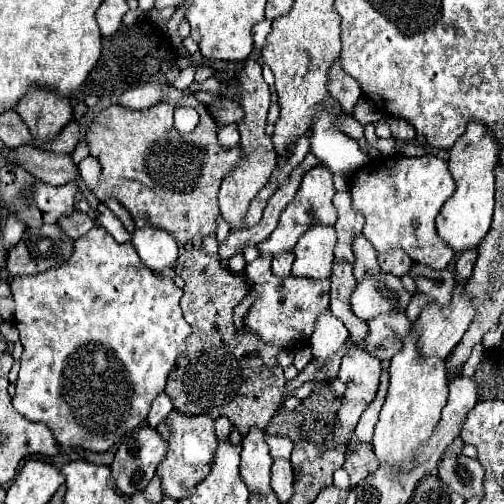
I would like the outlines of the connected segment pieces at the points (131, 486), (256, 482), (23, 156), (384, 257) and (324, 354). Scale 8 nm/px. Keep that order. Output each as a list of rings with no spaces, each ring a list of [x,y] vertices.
[[[150,426],[134,430],[118,446],[116,458],[110,464],[116,488],[124,496],[142,492],[154,478],[156,468],[164,456],[166,440],[162,440],[162,436],[156,430],[152,430]]]
[[[254,428],[242,440],[242,452],[240,452],[240,476],[250,492],[256,494],[272,492],[270,466],[272,456],[268,452],[268,444],[264,442],[264,432],[260,428]]]
[[[20,146],[12,150],[12,160],[22,164],[32,176],[46,184],[64,186],[70,182],[78,182],[78,168],[74,166],[70,156],[38,150],[34,146]]]
[[[394,248],[394,250],[388,250],[388,252],[378,252],[378,264],[384,272],[390,272],[390,274],[402,278],[410,270],[412,260],[404,250]]]
[[[330,310],[322,312],[310,338],[314,364],[322,364],[326,358],[330,358],[346,340],[348,340],[346,326],[342,326],[342,322],[336,316],[332,316]]]

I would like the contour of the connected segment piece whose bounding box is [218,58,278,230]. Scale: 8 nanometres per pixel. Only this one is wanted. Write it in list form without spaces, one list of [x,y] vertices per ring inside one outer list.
[[[248,58],[244,70],[238,74],[238,92],[240,92],[240,106],[244,110],[244,118],[238,122],[238,132],[240,132],[240,148],[244,152],[242,160],[238,162],[236,170],[230,172],[220,186],[220,212],[222,218],[234,228],[238,230],[242,226],[242,218],[250,206],[250,202],[256,198],[256,194],[268,184],[268,178],[272,174],[272,170],[278,164],[278,154],[274,150],[272,140],[264,134],[264,126],[266,126],[266,114],[268,114],[268,106],[270,106],[270,88],[262,78],[262,68],[256,60]]]

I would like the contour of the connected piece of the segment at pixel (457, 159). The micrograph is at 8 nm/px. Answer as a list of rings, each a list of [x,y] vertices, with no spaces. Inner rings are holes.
[[[470,122],[466,134],[450,148],[448,168],[456,182],[454,196],[442,206],[436,218],[438,236],[456,254],[468,248],[476,248],[490,230],[494,210],[494,166],[498,164],[498,144],[488,128],[478,122]]]

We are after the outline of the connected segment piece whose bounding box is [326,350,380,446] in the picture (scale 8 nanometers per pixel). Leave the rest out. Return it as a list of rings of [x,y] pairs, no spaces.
[[[352,350],[350,356],[346,356],[342,360],[338,380],[342,380],[346,384],[346,394],[344,394],[342,406],[338,410],[338,428],[336,428],[334,436],[330,440],[326,440],[326,446],[330,446],[330,444],[348,444],[348,440],[352,438],[354,428],[356,428],[362,412],[376,398],[378,384],[380,384],[380,360],[370,356],[370,354],[366,354],[364,350]]]

